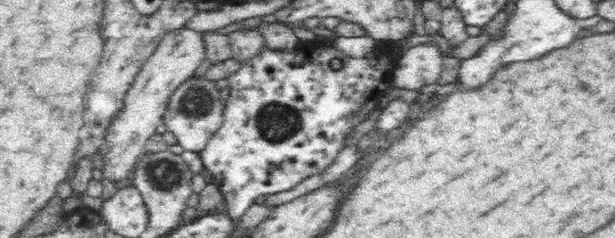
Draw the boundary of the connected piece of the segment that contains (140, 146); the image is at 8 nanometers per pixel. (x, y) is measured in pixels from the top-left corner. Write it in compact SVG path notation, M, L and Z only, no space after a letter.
M180 28L168 32L156 45L154 54L147 60L136 78L135 85L128 90L124 110L112 126L111 136L98 143L100 152L104 153L106 169L103 171L106 179L122 181L135 166L140 157L146 154L144 146L156 134L156 127L163 124L162 117L167 109L170 95L196 74L202 62L208 59L205 34L189 28Z

